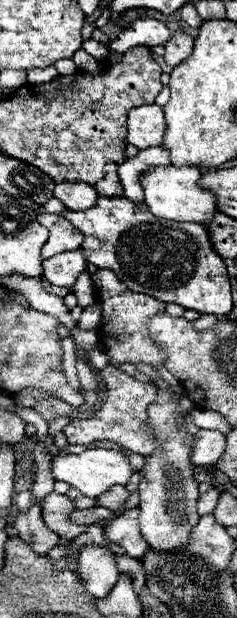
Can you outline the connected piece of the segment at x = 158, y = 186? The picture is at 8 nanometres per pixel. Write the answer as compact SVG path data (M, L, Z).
M164 166L164 168L152 168L142 176L142 188L146 194L146 204L152 206L152 214L158 218L166 218L166 220L176 220L176 222L198 222L198 224L210 224L210 220L216 214L216 196L204 188L200 188L198 180L200 180L202 172L194 166Z

